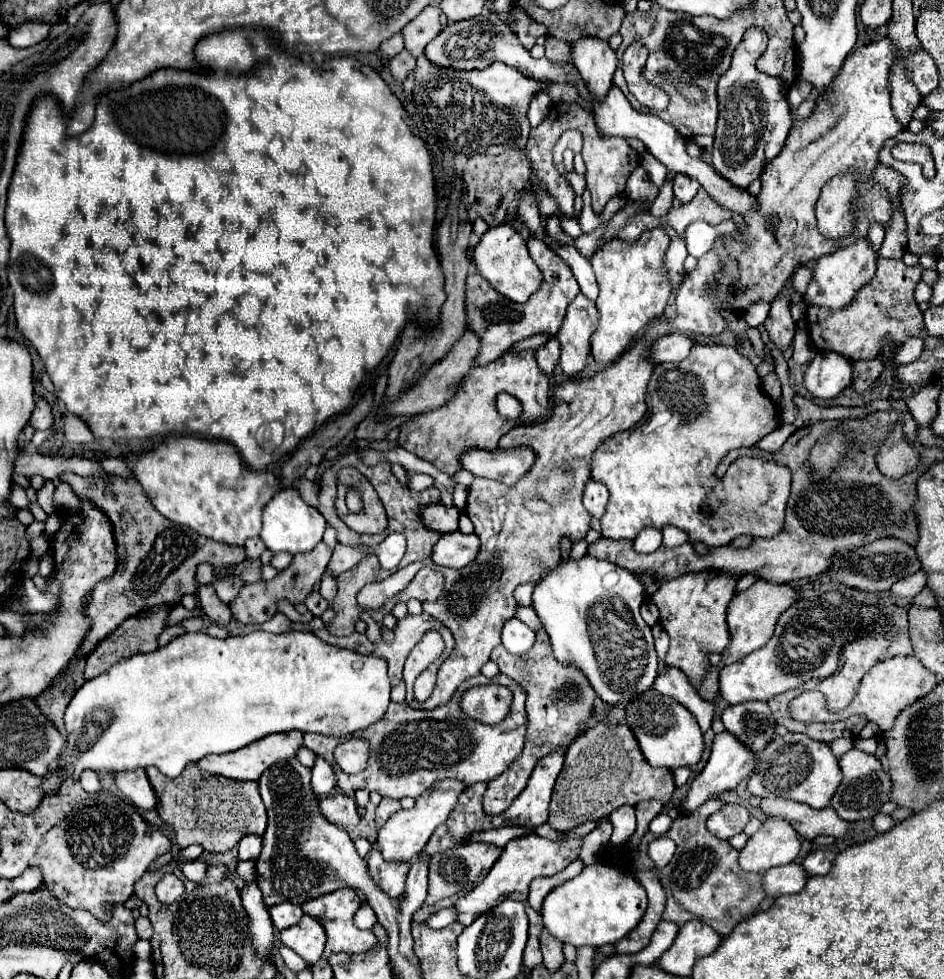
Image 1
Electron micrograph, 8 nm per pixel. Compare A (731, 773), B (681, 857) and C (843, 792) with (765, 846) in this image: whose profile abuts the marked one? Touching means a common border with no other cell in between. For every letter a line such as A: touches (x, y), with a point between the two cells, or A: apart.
A: apart
B: touches (744, 869)
C: apart

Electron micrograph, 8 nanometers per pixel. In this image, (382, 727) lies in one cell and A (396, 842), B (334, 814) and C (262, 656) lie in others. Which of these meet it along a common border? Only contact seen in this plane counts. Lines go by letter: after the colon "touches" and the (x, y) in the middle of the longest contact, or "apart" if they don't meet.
A: touches (439, 780)
B: touches (342, 791)
C: touches (374, 721)

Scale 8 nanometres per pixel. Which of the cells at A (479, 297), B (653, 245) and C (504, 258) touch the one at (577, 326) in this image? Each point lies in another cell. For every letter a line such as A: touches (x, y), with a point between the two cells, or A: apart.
A: touches (565, 313)
B: touches (596, 327)
C: apart

